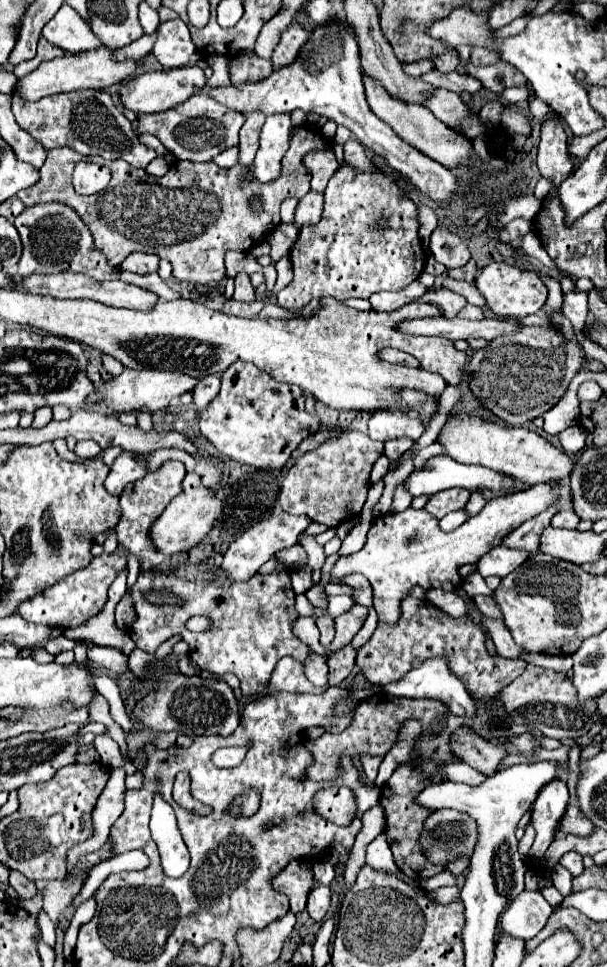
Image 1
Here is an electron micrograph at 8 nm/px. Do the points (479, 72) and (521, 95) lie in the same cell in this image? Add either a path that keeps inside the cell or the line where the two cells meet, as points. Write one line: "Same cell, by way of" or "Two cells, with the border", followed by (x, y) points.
Two cells, with the border (499, 97), (505, 89), (511, 87), (529, 86)

